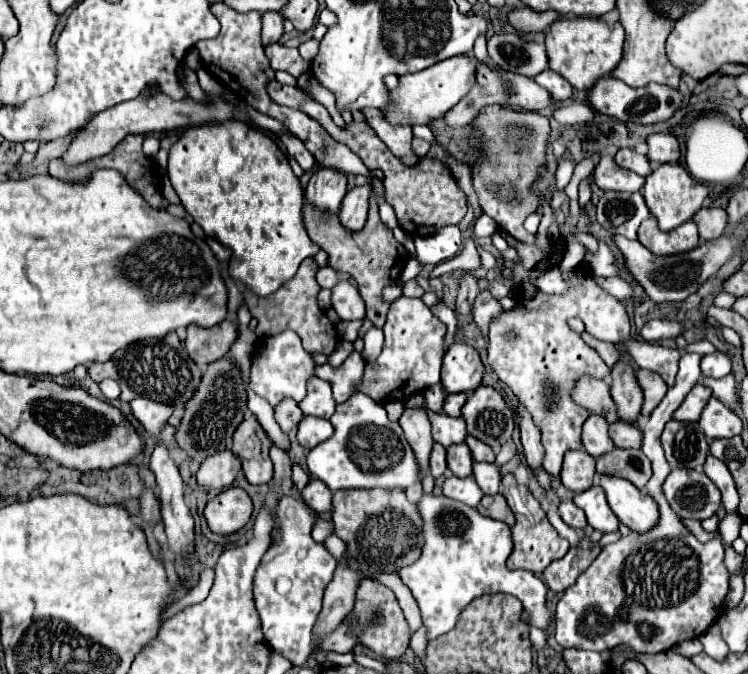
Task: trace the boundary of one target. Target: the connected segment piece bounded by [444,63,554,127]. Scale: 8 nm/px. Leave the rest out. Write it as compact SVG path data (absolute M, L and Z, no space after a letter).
M478 65L478 71L476 71L476 85L472 87L472 91L458 103L454 105L448 113L446 113L446 123L450 127L464 127L468 123L474 121L474 117L480 113L482 107L486 105L518 105L526 111L544 111L548 107L554 105L554 99L550 97L550 93L546 89L542 89L534 79L528 79L524 75L518 75L518 73L508 73L508 71L490 71L486 65Z

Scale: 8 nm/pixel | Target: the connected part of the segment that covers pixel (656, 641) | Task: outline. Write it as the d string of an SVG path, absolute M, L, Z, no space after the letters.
M684 353L676 375L676 385L652 411L644 423L642 451L652 461L654 475L646 483L660 507L660 523L648 533L630 533L620 541L606 545L596 561L564 591L556 607L555 639L563 648L606 651L616 645L630 645L638 653L668 651L680 641L700 637L722 615L728 597L728 569L724 565L724 547L718 539L700 543L688 527L674 515L662 495L662 483L670 473L660 445L660 433L680 407L688 391L700 379L698 353Z

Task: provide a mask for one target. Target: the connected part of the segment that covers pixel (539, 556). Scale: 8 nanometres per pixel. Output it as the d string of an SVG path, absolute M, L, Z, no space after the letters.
M504 475L504 497L510 505L510 509L516 515L516 525L512 527L512 539L514 539L514 551L508 557L508 569L526 569L532 573L542 573L554 559L560 559L568 551L568 541L558 535L558 531L550 525L546 513L542 511L540 503L532 497L532 493L518 485L514 475Z

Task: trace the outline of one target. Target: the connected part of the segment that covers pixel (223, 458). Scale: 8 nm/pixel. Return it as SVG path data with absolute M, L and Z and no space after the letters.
M222 451L206 457L196 473L198 485L208 489L228 489L240 471L240 461L232 451Z

